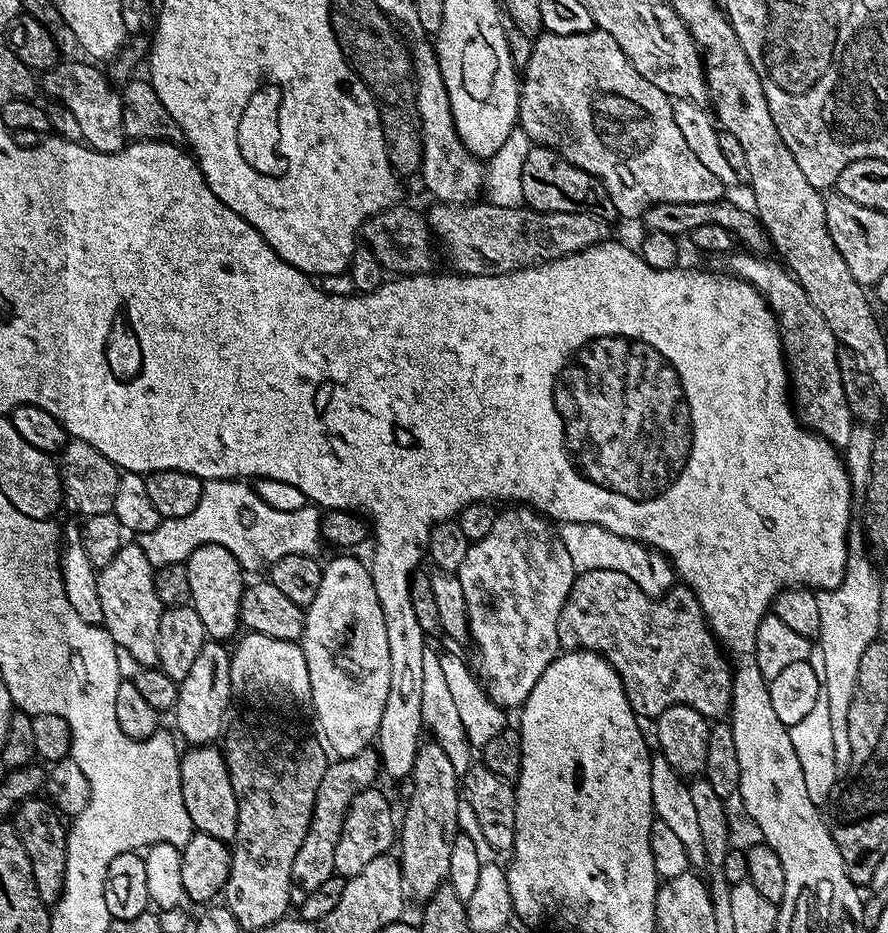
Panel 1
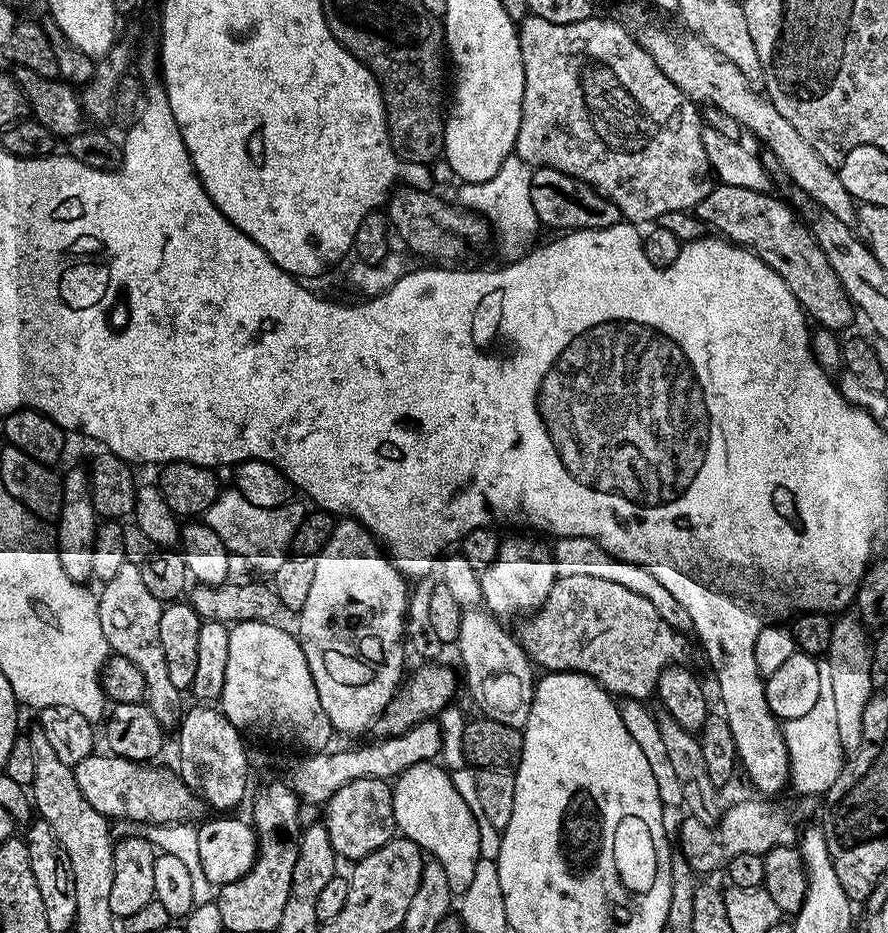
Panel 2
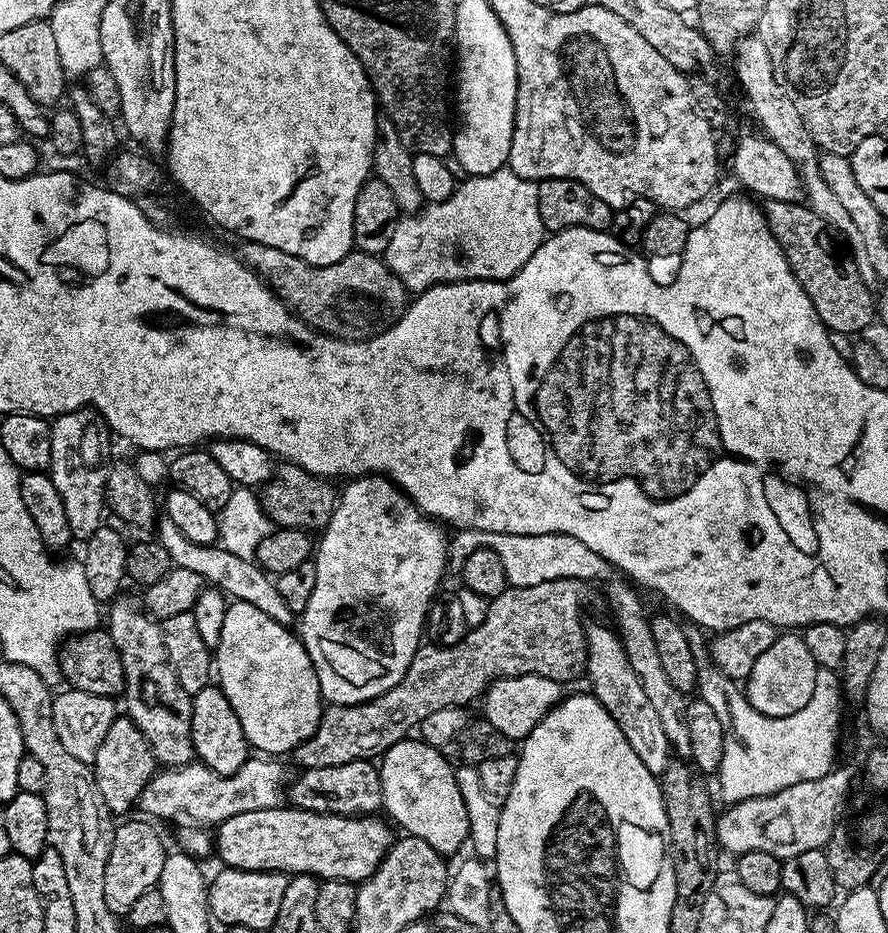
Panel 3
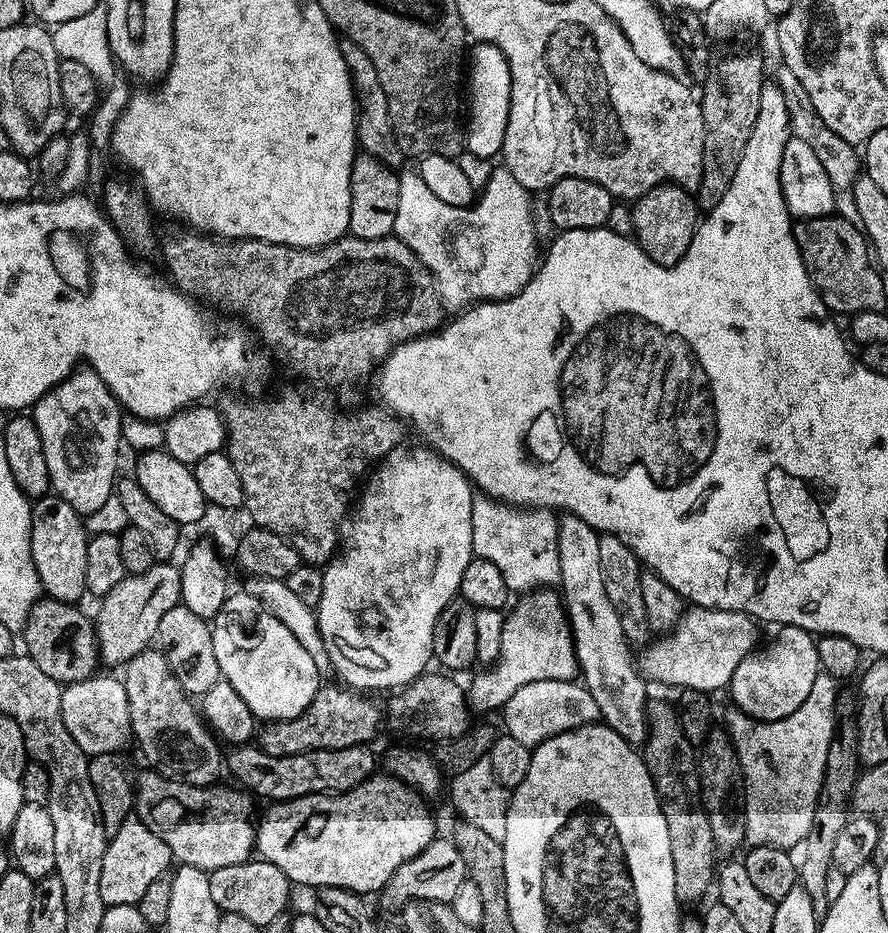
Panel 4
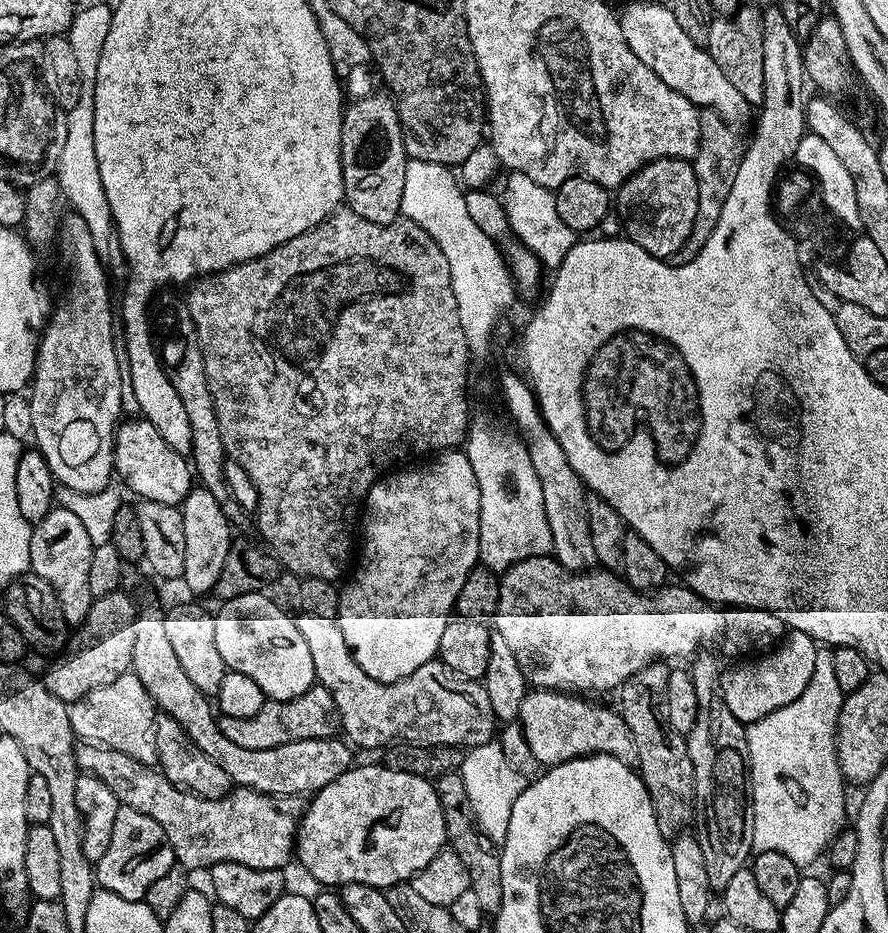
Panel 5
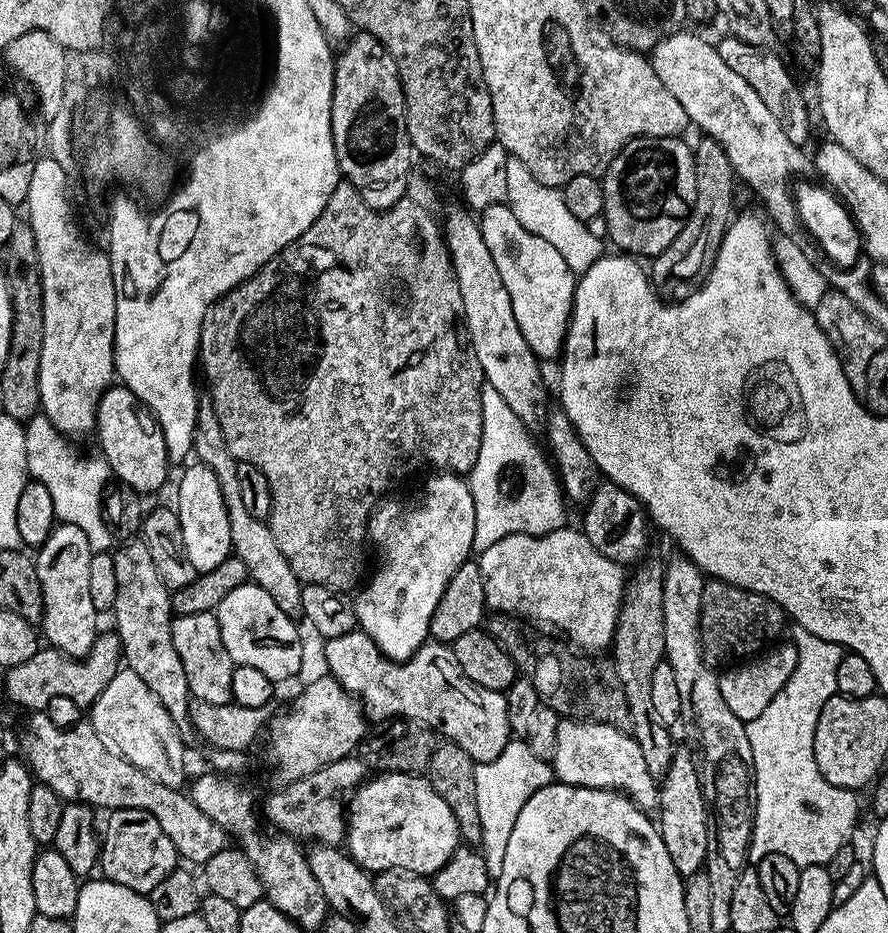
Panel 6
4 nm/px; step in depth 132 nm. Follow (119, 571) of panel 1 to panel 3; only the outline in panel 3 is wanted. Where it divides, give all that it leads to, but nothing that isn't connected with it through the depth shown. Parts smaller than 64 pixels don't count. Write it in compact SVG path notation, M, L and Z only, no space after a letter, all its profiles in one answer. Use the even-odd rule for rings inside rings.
M127 594L111 601L109 608L112 609L106 612L106 630L110 638L114 638L118 654L122 654L124 671L122 704L128 707L125 708L127 716L138 726L138 730L142 730L157 765L164 768L180 768L184 764L193 763L196 760L196 751L192 741L192 697L186 690L182 690L182 682L178 682L172 663L168 661L163 627L148 615L139 599L131 600Z

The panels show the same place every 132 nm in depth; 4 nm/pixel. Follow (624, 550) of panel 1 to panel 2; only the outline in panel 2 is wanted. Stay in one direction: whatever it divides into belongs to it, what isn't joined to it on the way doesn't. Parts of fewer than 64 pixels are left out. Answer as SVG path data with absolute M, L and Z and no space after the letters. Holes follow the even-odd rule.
M562 536L555 543L551 545L551 549L557 576L587 574L594 578L607 578L610 582L618 582L618 586L626 586L626 590L634 590L634 594L650 598L654 610L662 614L662 618L671 628L683 629L688 624L686 609L679 604L678 598L674 598L674 594L670 594L670 590L666 590L666 586L662 586L662 582L658 582L658 578L654 578L654 574L650 574L650 570L625 560L617 560L615 556L605 552L597 541L585 536Z

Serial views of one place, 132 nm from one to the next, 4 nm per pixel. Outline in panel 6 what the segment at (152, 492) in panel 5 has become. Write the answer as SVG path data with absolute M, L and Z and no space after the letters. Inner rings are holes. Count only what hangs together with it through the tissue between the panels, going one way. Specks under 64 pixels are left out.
M110 386L102 394L96 411L95 436L100 443L99 455L104 457L111 475L119 483L147 494L158 491L167 482L170 461L160 424L152 411L128 388Z

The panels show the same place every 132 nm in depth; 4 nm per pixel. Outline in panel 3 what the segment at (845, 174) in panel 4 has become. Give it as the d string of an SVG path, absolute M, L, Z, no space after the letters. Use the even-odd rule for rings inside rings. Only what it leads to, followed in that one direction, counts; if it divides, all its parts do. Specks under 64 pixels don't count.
M758 34L743 36L741 40L736 41L735 56L736 80L740 83L740 88L744 91L744 96L748 99L757 122L760 123L759 131L772 140L774 146L778 146L778 150L782 150L782 154L790 158L790 162L796 164L800 180L804 183L804 196L808 207L814 210L814 214L818 214L833 226L850 225L850 214L846 214L842 202L838 202L838 198L822 178L820 156L815 142L812 141L810 130L806 130L794 102L790 102L782 86L774 82L774 66L770 66L770 54L766 54L766 42L762 42Z

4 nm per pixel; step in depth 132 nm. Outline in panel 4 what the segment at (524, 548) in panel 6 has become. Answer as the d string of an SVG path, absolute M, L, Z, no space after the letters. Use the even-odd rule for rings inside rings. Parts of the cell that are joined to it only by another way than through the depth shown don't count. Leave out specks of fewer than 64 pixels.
M551 587L533 590L527 594L521 595L516 605L511 605L512 613L509 611L504 617L504 625L502 626L501 652L495 664L485 667L482 672L478 673L472 680L472 685L467 685L466 695L467 703L470 705L471 711L476 712L492 712L503 709L506 702L510 702L510 698L516 691L522 690L522 686L530 686L530 682L550 682L551 680L576 680L578 676L578 663L576 661L576 644L572 640L572 627L568 624L568 613L564 610L564 601L559 591L553 590ZM689 607L676 628L653 639L641 656L639 653L640 675L653 685L669 684L675 690L693 688L716 694L719 688L727 689L731 685L738 662L757 647L756 628L757 621L745 612Z

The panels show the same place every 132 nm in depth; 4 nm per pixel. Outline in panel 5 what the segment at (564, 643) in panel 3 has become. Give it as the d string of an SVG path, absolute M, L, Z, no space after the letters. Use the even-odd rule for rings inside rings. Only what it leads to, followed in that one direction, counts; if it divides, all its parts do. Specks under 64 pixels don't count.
M313 684L306 694L289 700L265 699L262 710L250 718L230 718L220 716L220 729L234 746L243 746L245 750L270 750L274 746L286 746L290 742L302 742L306 738L335 737L341 731L338 706L330 698L330 690L321 684Z

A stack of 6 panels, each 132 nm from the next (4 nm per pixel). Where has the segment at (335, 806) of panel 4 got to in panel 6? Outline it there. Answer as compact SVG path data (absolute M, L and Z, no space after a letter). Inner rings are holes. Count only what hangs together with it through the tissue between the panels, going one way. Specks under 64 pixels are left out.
M385 772L373 777L357 788L348 805L348 856L371 874L399 868L402 872L431 877L433 872L446 866L450 854L462 844L450 806L438 798L432 783L423 775Z

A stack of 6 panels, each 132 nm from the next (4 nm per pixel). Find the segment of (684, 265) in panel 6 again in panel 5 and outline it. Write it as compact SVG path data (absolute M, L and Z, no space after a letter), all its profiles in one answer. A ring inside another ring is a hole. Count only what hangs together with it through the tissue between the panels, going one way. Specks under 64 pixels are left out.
M706 108L700 114L700 137L698 138L698 150L692 157L690 163L694 174L697 177L698 187L698 209L695 214L694 226L691 227L690 238L683 243L683 246L670 258L674 265L684 265L686 262L693 260L700 253L702 246L709 240L710 234L713 233L714 226L718 224L721 218L722 206L730 196L730 190L734 186L734 178L738 178L738 166L742 166L742 158L746 147L745 141L740 141L740 136L735 132L733 125L720 117L713 108Z

